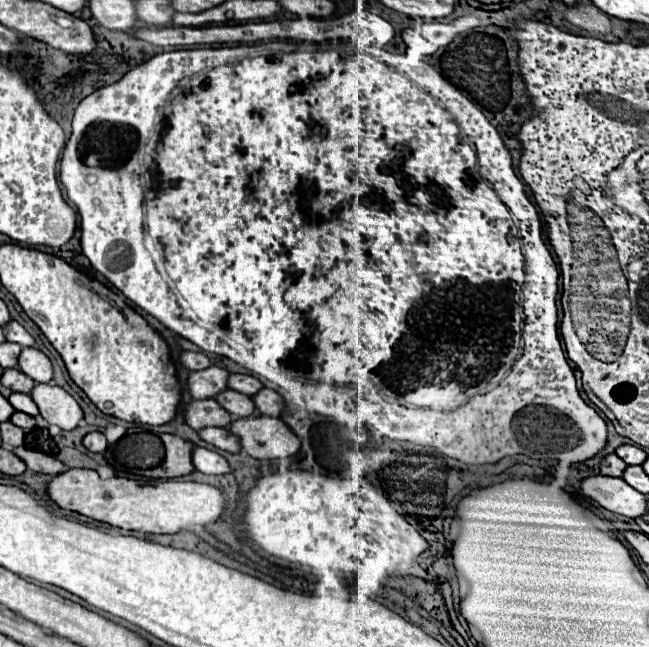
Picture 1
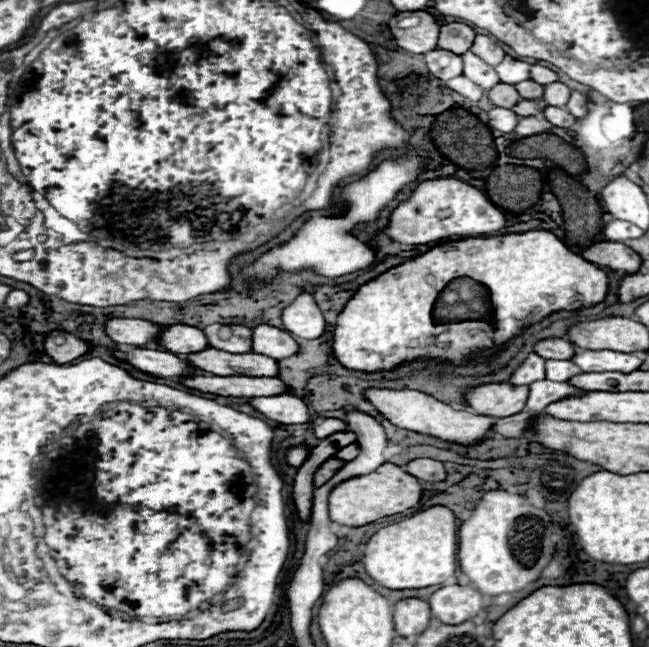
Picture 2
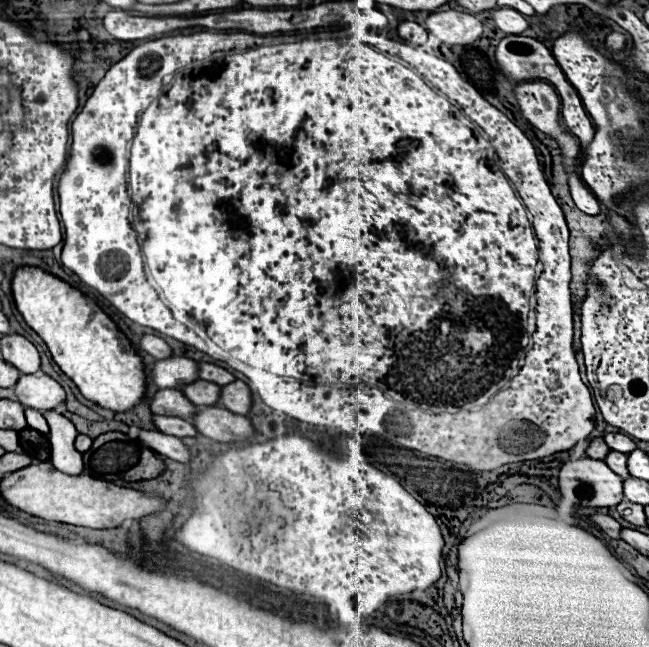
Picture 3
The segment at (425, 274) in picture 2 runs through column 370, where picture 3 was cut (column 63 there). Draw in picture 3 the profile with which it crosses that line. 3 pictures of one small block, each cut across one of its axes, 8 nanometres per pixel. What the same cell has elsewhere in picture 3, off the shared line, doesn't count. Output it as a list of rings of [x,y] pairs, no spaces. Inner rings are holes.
[[[20,266],[12,278],[12,296],[26,324],[46,342],[54,362],[88,400],[112,412],[132,410],[144,400],[146,370],[136,346],[112,320],[100,320],[98,308],[80,290],[42,268]]]

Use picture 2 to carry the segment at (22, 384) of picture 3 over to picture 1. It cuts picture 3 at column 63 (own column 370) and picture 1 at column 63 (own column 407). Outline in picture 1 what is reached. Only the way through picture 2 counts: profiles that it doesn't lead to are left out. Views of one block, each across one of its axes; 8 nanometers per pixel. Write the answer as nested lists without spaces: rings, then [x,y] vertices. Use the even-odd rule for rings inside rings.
[[[36,384],[30,390],[32,400],[38,404],[40,416],[50,424],[60,426],[62,430],[74,430],[82,420],[82,410],[76,400],[62,390],[60,386]]]

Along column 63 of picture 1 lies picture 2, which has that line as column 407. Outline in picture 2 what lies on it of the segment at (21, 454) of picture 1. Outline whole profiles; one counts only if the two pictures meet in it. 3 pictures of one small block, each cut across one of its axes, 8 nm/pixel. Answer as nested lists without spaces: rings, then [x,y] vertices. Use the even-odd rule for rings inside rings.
[[[416,458],[412,462],[408,462],[404,466],[404,470],[408,470],[408,474],[420,478],[420,480],[430,480],[430,482],[438,482],[446,478],[446,470],[442,462],[430,460],[430,458]]]

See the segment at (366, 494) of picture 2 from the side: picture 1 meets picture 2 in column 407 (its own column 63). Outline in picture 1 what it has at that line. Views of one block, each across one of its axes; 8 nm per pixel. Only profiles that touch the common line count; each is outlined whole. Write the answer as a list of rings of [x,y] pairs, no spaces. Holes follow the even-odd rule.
[[[70,468],[62,474],[56,474],[48,482],[46,492],[50,500],[62,510],[72,510],[124,530],[152,534],[176,534],[190,524],[206,526],[210,522],[216,522],[224,510],[222,492],[208,484],[160,482],[156,486],[138,486],[134,480],[128,478],[102,480],[94,470],[86,468]]]

